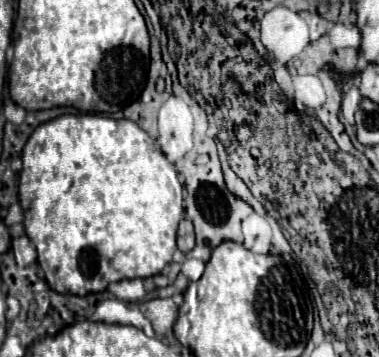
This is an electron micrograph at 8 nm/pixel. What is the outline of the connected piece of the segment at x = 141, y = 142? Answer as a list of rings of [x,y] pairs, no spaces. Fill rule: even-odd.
[[[98,114],[58,116],[30,134],[22,150],[22,162],[18,201],[24,210],[24,230],[38,250],[38,264],[54,292],[100,294],[112,282],[154,276],[170,262],[176,250],[178,222],[184,218],[182,184],[174,164],[166,160],[156,140],[136,122],[118,122]]]

